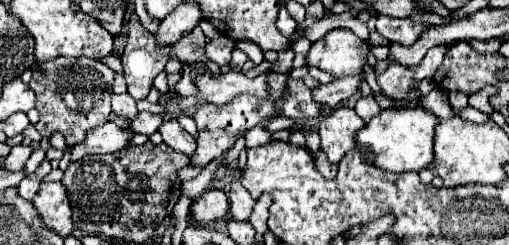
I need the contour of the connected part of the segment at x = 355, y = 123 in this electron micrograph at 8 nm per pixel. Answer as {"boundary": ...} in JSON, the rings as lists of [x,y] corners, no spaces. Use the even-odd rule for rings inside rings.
{"boundary":[[[339,106],[327,118],[319,122],[321,150],[325,150],[331,162],[339,162],[349,150],[357,146],[357,132],[365,126],[365,122],[357,116],[353,108]]]}

